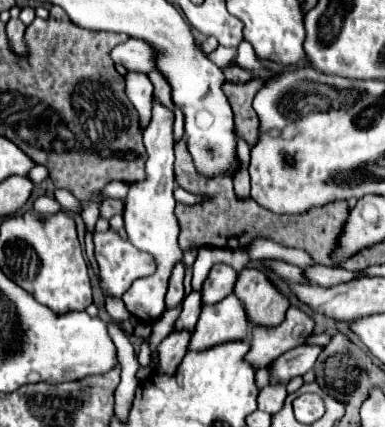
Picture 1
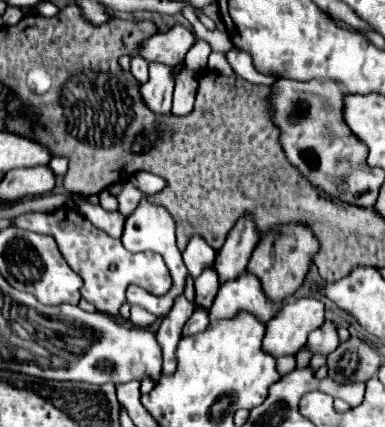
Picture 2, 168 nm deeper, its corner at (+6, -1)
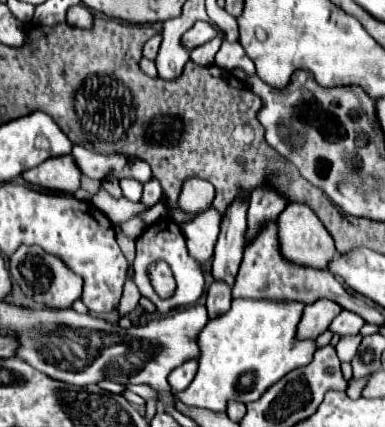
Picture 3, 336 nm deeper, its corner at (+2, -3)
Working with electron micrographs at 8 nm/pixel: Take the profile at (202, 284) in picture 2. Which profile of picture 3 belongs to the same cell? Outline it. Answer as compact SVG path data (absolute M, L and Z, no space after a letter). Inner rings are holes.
M240 198L234 202L222 220L222 230L218 242L214 246L214 260L212 260L212 276L228 286L234 284L238 266L242 262L244 252L244 230L246 230L246 208L248 198Z

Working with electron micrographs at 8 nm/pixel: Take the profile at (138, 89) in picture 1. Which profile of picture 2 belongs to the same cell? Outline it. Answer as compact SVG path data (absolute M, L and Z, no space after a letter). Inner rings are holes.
M140 54L132 56L132 74L140 80L140 84L144 84L144 80L148 80L148 62Z

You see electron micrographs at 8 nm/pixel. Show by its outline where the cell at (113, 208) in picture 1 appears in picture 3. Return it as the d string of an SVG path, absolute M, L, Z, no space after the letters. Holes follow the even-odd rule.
M156 178L152 182L146 182L144 184L144 190L142 190L142 198L140 198L140 204L144 204L146 208L158 204L162 198L162 190L160 190L160 184L156 182Z

